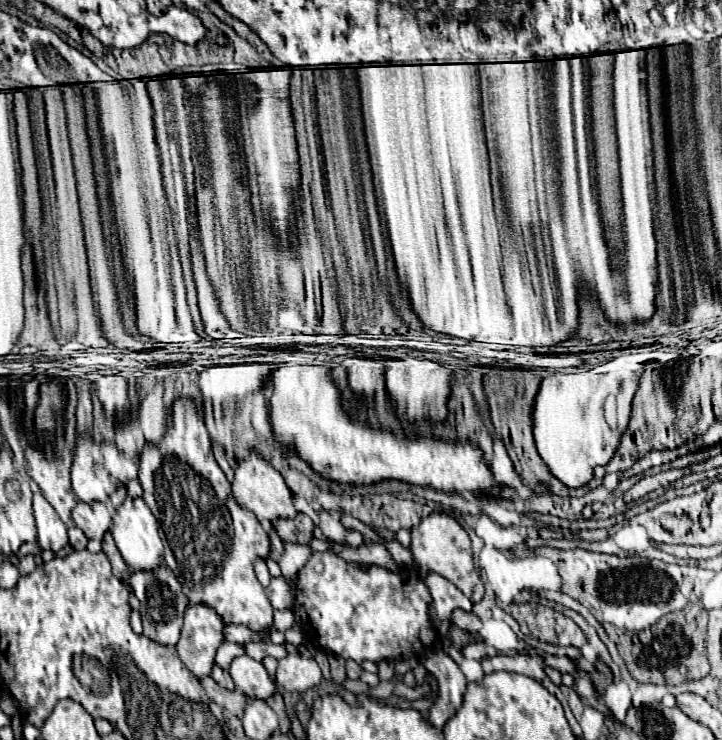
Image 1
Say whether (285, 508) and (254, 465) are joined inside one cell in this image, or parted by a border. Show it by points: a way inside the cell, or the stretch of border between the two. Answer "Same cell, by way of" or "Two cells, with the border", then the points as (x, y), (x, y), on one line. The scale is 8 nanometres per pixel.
Same cell, by way of (259, 470)

